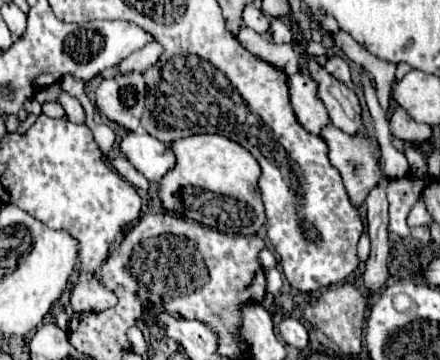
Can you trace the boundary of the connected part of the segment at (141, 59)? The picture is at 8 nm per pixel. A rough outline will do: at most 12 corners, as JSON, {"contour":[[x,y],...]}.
{"contour":[[158,41],[126,57],[114,69],[100,73],[112,77],[116,71],[140,71],[152,67],[162,49]]}

